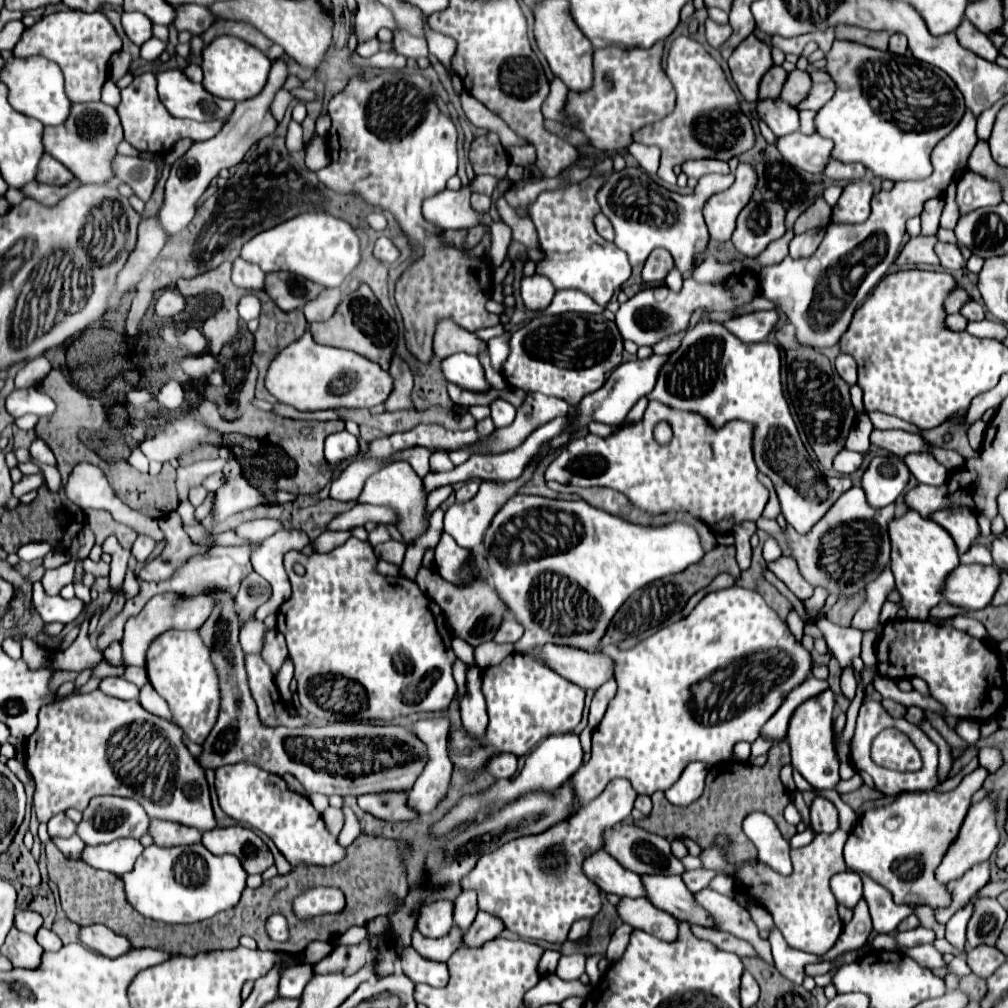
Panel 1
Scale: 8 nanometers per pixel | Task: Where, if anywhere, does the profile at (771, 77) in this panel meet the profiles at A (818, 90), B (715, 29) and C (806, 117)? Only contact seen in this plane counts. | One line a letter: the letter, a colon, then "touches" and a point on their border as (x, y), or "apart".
A: apart
B: apart
C: apart

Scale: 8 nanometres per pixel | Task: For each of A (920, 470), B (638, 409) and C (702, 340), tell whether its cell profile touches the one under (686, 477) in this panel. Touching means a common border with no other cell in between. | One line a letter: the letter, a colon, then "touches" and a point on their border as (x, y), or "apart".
A: apart
B: touches (640, 419)
C: touches (714, 427)

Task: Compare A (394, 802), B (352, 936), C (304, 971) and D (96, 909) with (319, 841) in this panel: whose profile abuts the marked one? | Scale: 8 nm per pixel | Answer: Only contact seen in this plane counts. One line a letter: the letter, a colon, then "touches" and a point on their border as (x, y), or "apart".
A: apart
B: apart
C: apart
D: touches (321, 864)

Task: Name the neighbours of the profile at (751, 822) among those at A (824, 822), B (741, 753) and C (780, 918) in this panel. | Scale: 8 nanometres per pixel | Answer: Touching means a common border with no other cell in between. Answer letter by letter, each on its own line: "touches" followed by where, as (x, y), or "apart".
A: apart
B: apart
C: touches (774, 869)

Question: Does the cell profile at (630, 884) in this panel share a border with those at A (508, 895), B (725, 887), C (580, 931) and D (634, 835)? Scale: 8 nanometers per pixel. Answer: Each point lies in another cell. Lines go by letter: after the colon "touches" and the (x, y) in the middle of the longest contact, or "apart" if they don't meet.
A: touches (585, 874)
B: apart
C: apart
D: touches (620, 863)

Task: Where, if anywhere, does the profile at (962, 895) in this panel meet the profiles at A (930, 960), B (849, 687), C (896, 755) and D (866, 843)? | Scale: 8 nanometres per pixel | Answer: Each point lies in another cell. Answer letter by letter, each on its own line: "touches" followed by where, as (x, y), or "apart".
A: apart
B: apart
C: apart
D: touches (948, 899)

